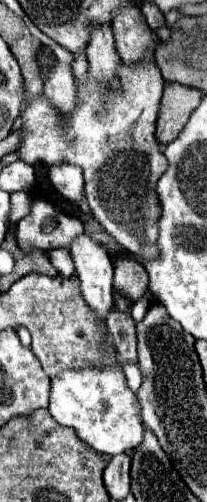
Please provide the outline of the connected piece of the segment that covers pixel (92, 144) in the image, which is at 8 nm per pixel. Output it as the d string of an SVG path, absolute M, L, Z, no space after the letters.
M147 57L145 61L141 61L141 65L135 65L135 67L121 65L121 91L117 93L109 93L109 91L99 93L97 83L93 83L93 79L85 75L77 85L77 95L79 95L77 107L65 119L51 109L51 103L43 95L35 97L25 109L25 113L21 115L23 129L25 129L25 137L19 147L21 159L27 163L45 163L49 167L53 163L73 163L81 167L85 173L85 193L87 193L87 201L89 201L93 217L103 225L103 229L111 237L117 239L117 243L121 243L129 253L139 255L139 259L143 261L157 259L159 255L157 253L159 251L157 221L161 217L161 203L157 195L157 181L167 171L167 165L169 165L167 157L163 155L155 139L155 121L159 113L163 87L165 87L165 81L159 69L155 67L153 59Z

